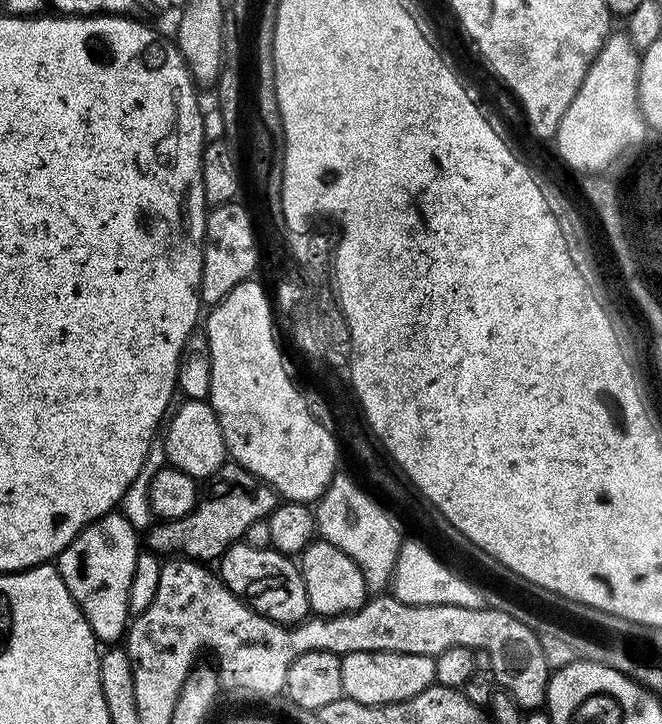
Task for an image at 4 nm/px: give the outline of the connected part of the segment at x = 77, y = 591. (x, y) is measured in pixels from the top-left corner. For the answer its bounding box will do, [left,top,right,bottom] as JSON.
[58,510,141,646]

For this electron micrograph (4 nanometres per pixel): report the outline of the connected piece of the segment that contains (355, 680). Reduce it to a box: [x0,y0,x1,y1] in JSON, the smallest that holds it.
[340,652,436,704]

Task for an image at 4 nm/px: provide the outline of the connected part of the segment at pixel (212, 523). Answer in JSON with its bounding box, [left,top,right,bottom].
[146,462,278,562]

